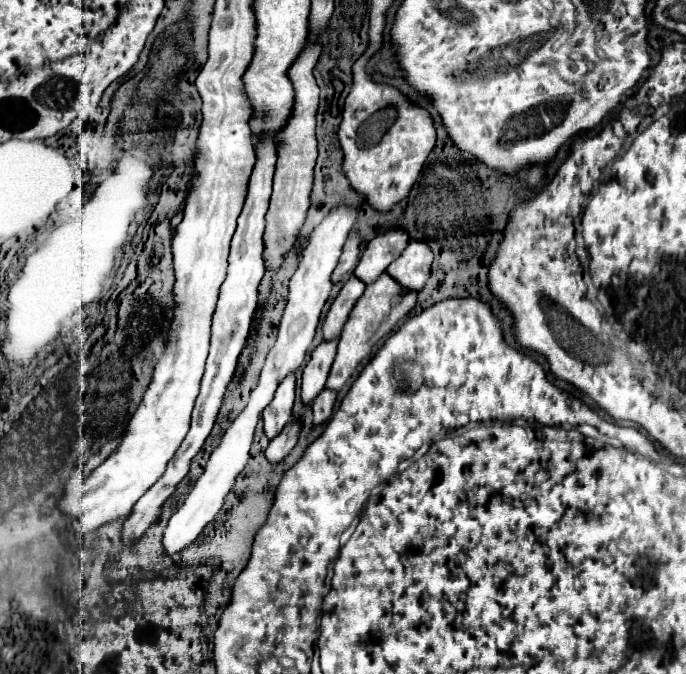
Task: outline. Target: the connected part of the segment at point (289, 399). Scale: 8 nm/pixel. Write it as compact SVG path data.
M286 376L276 390L276 396L272 398L272 404L264 408L262 420L264 420L264 430L268 438L274 438L280 428L284 428L286 422L292 420L292 404L294 404L294 388L296 388L296 378Z

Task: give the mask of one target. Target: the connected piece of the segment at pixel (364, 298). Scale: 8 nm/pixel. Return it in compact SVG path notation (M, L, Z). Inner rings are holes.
M384 272L384 276L380 276L380 280L368 284L364 294L356 302L356 308L352 308L352 316L348 316L348 320L344 324L344 332L340 334L338 354L334 358L334 364L332 364L332 370L330 370L326 386L338 392L348 382L348 378L356 372L360 362L372 352L374 344L380 338L388 336L394 330L394 326L416 306L416 300L418 300L418 292L406 290L404 286L400 286L386 272Z

